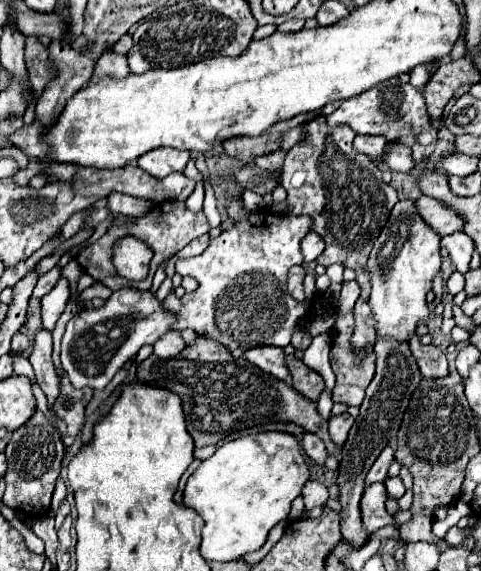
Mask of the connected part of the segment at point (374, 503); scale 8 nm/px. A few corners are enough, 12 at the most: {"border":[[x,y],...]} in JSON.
{"border":[[382,482],[364,490],[362,524],[374,534],[386,524],[396,524],[384,508]]}

